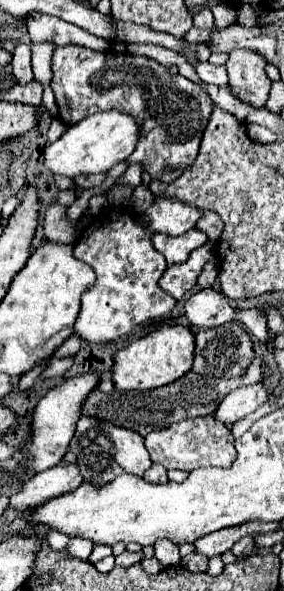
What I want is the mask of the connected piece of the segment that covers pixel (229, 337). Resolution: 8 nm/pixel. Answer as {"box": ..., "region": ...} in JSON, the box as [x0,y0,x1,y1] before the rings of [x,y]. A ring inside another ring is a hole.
{"box":[192,323,254,377],"region":[[[224,323],[216,329],[202,329],[196,333],[196,351],[194,351],[194,365],[192,369],[200,375],[212,375],[212,377],[240,377],[244,375],[246,367],[250,365],[254,351],[254,343],[248,335],[248,331],[236,323]]]}

